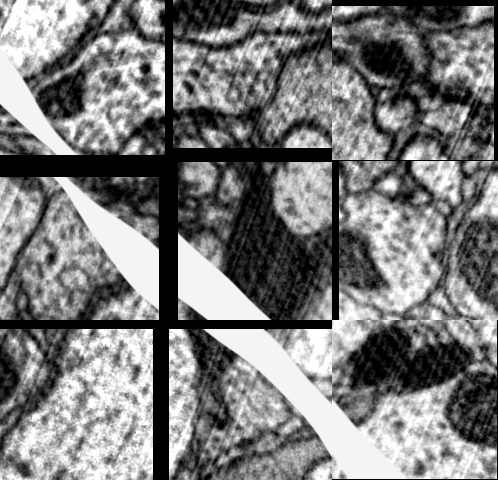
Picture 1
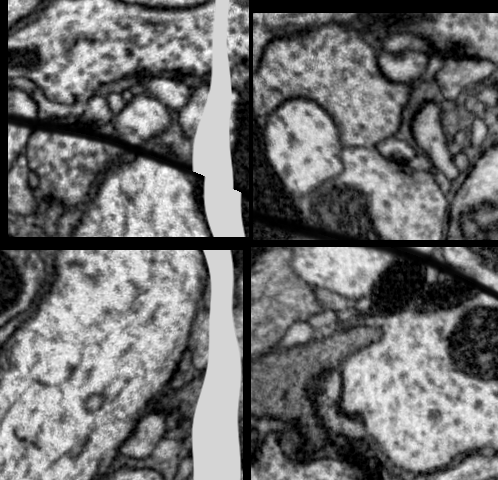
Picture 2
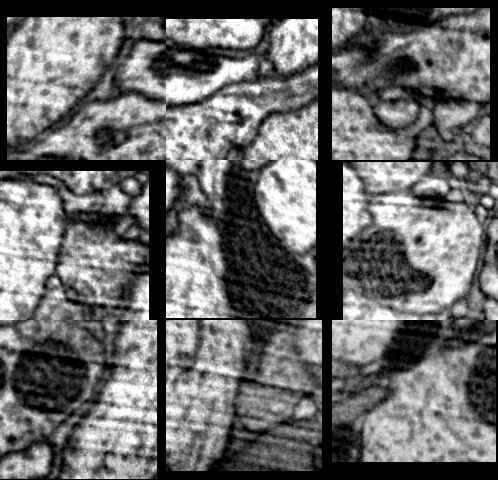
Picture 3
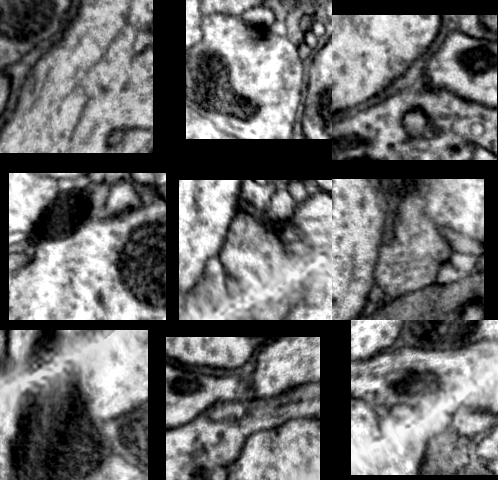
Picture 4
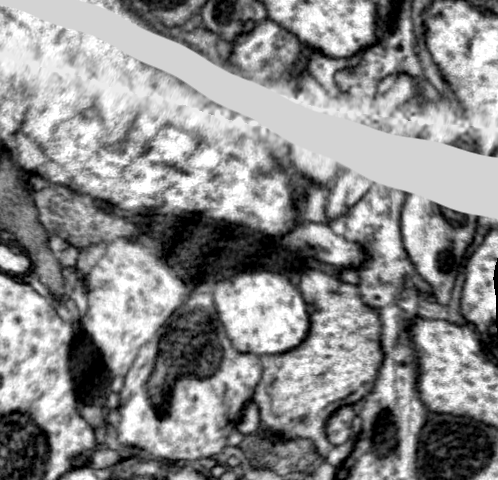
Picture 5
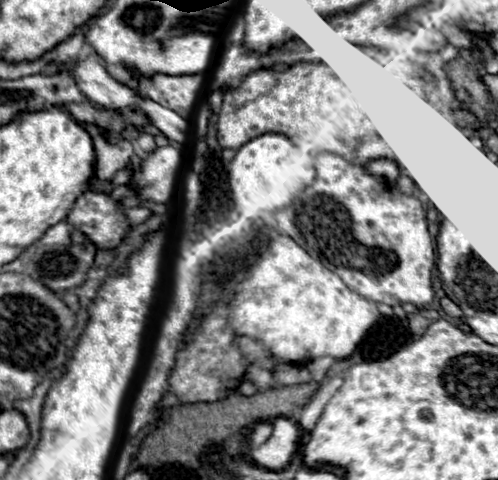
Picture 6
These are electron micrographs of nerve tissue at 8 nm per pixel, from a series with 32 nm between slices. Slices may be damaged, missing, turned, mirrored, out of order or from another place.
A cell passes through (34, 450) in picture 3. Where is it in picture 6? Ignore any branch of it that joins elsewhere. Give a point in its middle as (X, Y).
(4, 433)

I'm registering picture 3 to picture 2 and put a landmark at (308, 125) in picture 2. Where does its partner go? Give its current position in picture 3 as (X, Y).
(301, 178)

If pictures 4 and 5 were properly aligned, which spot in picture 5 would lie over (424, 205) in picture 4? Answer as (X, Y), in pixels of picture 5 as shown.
(129, 242)

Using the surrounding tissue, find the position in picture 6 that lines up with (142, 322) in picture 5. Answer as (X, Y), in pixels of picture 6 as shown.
(327, 287)

